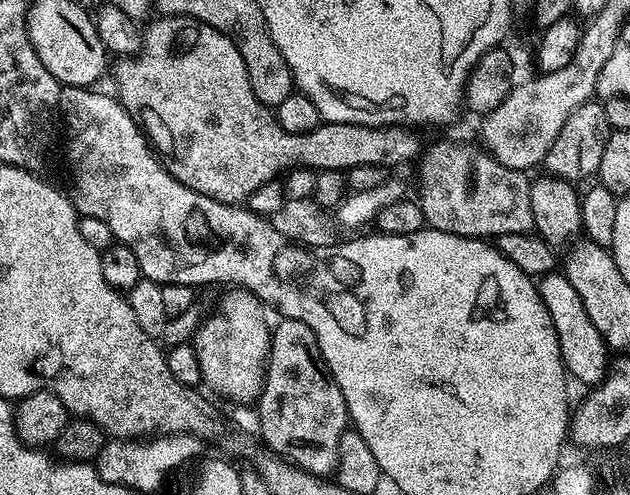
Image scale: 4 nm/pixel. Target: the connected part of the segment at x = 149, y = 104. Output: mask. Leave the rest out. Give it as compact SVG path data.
M166 16L143 32L141 51L135 58L125 58L117 68L119 99L135 117L150 144L163 157L171 175L183 186L224 204L240 205L263 182L276 180L293 167L342 174L355 166L375 166L379 169L397 168L422 155L423 145L412 127L403 124L331 124L323 122L307 134L287 134L279 126L274 109L261 104L251 90L243 54L235 50L235 42L219 30L190 16Z

